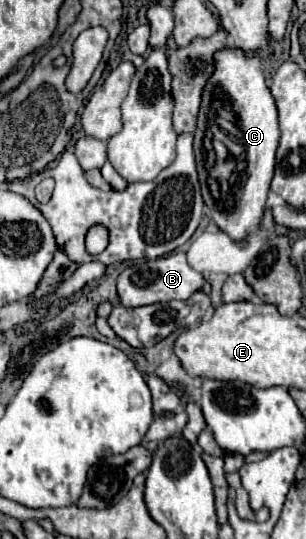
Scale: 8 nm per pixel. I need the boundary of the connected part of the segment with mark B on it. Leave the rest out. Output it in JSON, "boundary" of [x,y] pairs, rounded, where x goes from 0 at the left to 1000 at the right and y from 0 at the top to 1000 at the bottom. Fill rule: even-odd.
{"boundary":[[[565,468],[513,482],[415,494],[382,516],[382,542],[389,542],[389,557],[402,568],[474,568],[474,564],[546,560],[546,557],[605,557],[644,538],[657,538],[663,527],[670,527],[663,508],[618,494],[611,471]]]}

